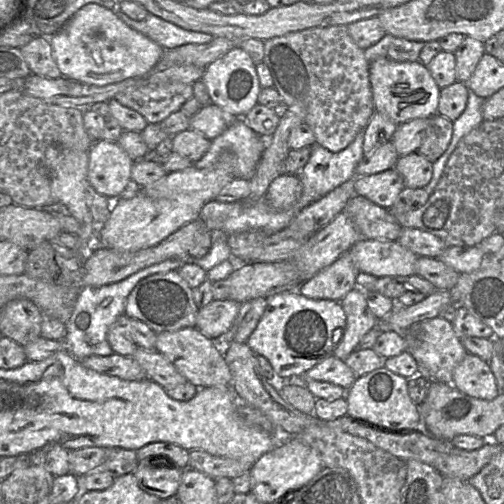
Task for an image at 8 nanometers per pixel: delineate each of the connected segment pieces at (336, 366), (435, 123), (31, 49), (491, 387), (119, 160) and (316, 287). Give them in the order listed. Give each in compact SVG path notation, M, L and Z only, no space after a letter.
M334 356L315 365L300 378L291 378L281 381L305 384L306 381L315 380L329 382L348 390L356 379L357 376L345 362Z
M439 114L428 119L426 136L416 152L434 163L448 148L453 133L453 122Z
M36 36L20 50L32 74L46 78L62 76L53 58L49 37Z
M468 352L453 370L452 385L465 395L481 400L491 401L500 394L489 364Z
M95 141L88 154L87 179L97 193L116 200L131 188L134 161L118 143Z
M347 251L333 264L303 282L298 291L309 299L340 301L356 287L358 273Z

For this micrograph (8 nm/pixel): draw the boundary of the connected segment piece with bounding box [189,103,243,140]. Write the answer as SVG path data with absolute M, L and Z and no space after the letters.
M209 103L190 117L189 129L212 140L219 136L236 119L243 119L243 117L237 117L232 112Z

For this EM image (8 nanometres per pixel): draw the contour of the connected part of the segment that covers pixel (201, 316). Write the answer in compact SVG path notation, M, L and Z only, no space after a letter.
M231 299L213 300L198 308L195 327L209 339L217 339L230 329L240 305Z

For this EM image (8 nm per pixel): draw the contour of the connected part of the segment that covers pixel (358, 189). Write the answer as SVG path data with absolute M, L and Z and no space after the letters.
M394 168L354 178L355 195L363 196L387 210L392 207L404 188L402 177Z

